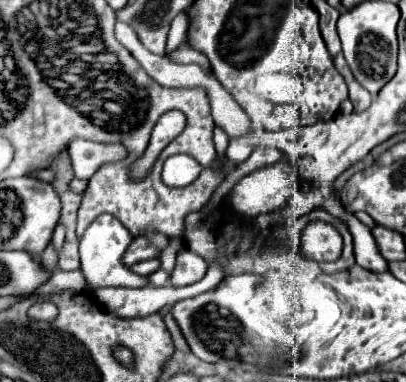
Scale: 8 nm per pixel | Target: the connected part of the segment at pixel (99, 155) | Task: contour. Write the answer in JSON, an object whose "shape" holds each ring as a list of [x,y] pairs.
{"shape":[[[72,140],[70,148],[68,148],[72,166],[74,166],[74,174],[76,178],[92,178],[94,172],[108,164],[108,162],[120,162],[126,158],[126,148],[122,144],[96,144],[96,142],[88,142],[88,140]]]}

